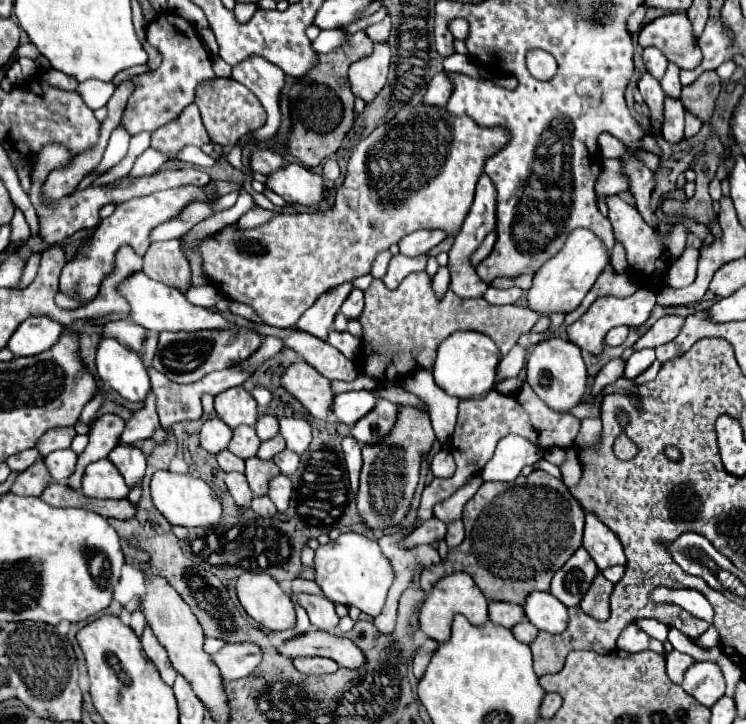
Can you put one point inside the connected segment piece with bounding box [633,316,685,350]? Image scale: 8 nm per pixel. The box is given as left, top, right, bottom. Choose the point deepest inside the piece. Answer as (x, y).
(666, 328)

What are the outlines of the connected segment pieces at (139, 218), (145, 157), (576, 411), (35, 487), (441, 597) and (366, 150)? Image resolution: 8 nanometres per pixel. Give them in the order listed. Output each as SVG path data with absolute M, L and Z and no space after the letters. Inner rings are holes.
M207 184L203 188L181 186L181 188L173 188L173 190L163 190L163 192L155 192L155 194L133 198L133 200L119 204L117 210L113 212L113 216L101 220L89 246L83 246L81 252L77 254L77 258L65 264L65 268L61 272L61 280L59 280L59 290L69 294L75 300L93 300L101 288L103 278L115 270L115 254L121 246L127 244L139 256L143 256L151 244L149 234L155 226L159 226L171 218L177 218L195 200L197 202L213 202L213 198L215 198L215 186ZM73 282L81 282L81 286L77 286L77 290L73 290Z
M147 148L139 158L137 158L137 162L135 162L135 166L133 166L133 170L131 170L131 178L133 176L143 176L143 174L153 174L153 172L157 172L159 168L161 168L161 164L165 164L167 160L171 160L171 156L167 156L167 154L163 154L161 150L157 150L157 148Z
M599 394L595 404L581 402L577 408L571 408L571 410L569 410L569 414L573 414L573 416L575 416L575 418L579 418L579 420L581 420L581 418L589 418L589 416L599 418L599 416L601 416L601 400L603 400L603 396Z
M39 460L15 478L11 492L19 494L19 496L39 496L47 488L49 480L51 480L49 472L47 472L45 464Z
M465 572L449 574L433 586L433 590L427 594L427 598L421 604L419 614L417 614L419 630L423 630L429 638L433 638L437 642L447 642L449 634L451 634L451 620L455 614L467 616L467 620L473 622L475 626L481 626L487 620L487 600L481 594L481 590L477 590L477 584L473 582L473 578L469 578L469 574L465 574Z
M423 102L405 106L405 110L401 110L391 122L375 128L353 148L347 162L345 182L337 188L331 210L297 216L277 214L253 230L235 230L233 226L227 226L199 246L205 272L223 296L249 304L271 326L289 328L307 308L315 304L321 294L343 282L351 282L357 276L369 274L373 258L379 252L389 250L389 246L397 244L403 236L423 228L441 228L455 238L465 216L469 214L469 206L473 204L475 184L485 168L485 160L507 144L509 132L503 126L483 128L469 116L455 116L441 106L429 106ZM367 164L379 164L377 188L371 182Z

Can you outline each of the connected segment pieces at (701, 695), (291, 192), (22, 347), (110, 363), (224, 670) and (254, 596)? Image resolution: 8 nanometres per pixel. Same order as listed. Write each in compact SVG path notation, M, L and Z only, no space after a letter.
M695 662L687 670L681 686L707 708L711 708L725 694L725 678L715 662Z
M295 162L269 174L267 188L283 196L287 204L315 206L323 198L323 178Z
M33 316L19 324L11 336L7 348L15 356L33 356L37 352L49 350L61 336L63 326L47 316Z
M103 338L97 346L97 374L103 384L129 402L145 402L151 384L141 356L117 340Z
M225 644L217 654L211 656L211 662L219 668L223 682L239 680L249 676L261 662L261 650L253 644Z
M245 572L237 578L237 598L243 610L263 628L289 630L295 626L295 604L269 576Z

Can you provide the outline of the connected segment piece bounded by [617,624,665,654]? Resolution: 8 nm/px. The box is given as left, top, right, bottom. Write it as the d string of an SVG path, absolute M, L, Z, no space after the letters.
M629 624L621 632L621 636L617 640L617 648L625 650L625 652L631 652L631 654L633 652L641 652L641 650L653 650L653 652L661 652L661 654L665 652L663 644L659 640L647 636L637 624Z

